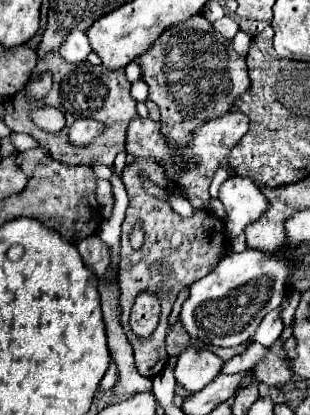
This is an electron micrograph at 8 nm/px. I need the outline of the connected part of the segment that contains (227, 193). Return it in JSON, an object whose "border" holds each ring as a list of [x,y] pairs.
{"border":[[[246,176],[228,178],[220,186],[220,200],[228,212],[226,230],[230,238],[236,238],[238,234],[242,234],[244,228],[256,222],[270,206],[260,186]]]}

